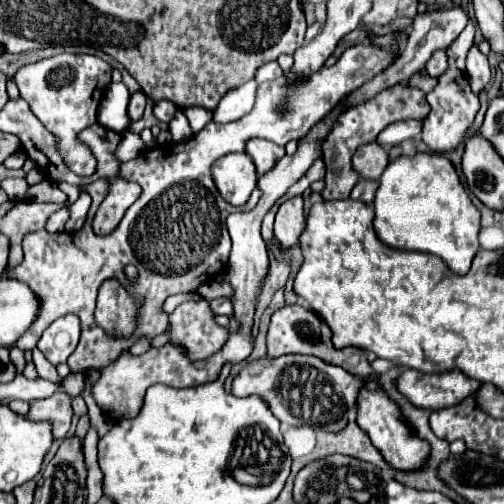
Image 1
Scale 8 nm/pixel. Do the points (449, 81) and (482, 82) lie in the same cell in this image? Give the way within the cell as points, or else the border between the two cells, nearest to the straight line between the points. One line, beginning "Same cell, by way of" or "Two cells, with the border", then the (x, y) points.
Two cells, with the border (475, 42), (466, 56), (465, 69), (471, 89), (479, 95)

